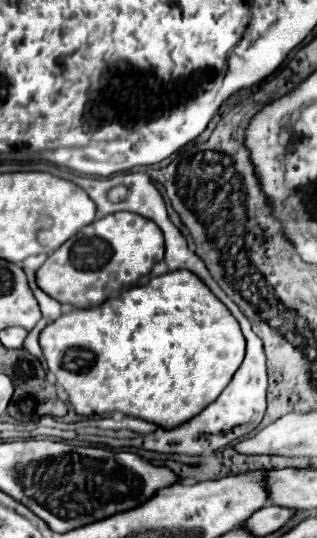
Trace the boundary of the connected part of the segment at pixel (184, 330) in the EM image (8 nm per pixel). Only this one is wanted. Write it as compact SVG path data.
M175 270L175 272L167 272L163 276L151 278L149 284L133 286L129 290L123 290L117 296L105 300L101 306L85 308L85 310L75 308L69 314L59 316L55 322L47 324L47 328L41 332L39 342L43 346L43 356L47 360L49 372L55 374L57 384L69 394L69 402L73 404L77 414L91 416L91 414L107 414L107 412L119 410L119 412L123 412L127 416L153 422L153 424L157 424L161 428L179 426L179 424L187 422L189 418L197 416L203 408L207 408L227 388L227 384L231 382L235 370L241 366L243 356L245 356L245 338L241 334L241 328L239 328L239 322L235 320L235 316L229 312L229 308L193 272L187 272L187 270Z

